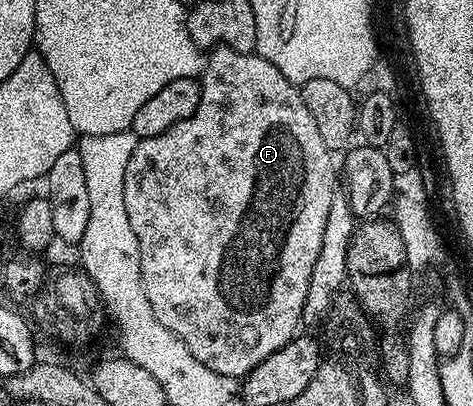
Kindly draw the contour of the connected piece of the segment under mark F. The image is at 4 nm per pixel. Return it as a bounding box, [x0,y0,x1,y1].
[124,45,336,379]

